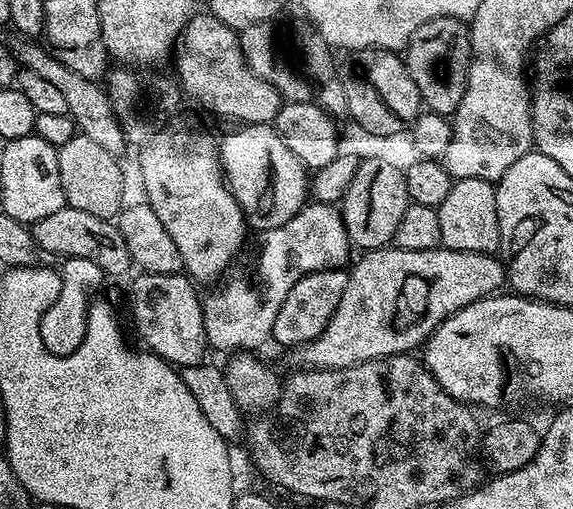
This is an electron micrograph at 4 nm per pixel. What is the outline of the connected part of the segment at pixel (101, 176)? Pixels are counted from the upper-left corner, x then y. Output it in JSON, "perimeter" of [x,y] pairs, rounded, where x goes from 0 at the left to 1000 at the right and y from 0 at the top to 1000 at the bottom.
{"perimeter":[[[133,263],[101,291],[99,326],[106,326],[106,365],[117,391],[115,407],[143,413],[148,420],[164,420],[168,428],[199,434],[215,415],[211,397],[213,338],[209,308],[190,303],[162,271]]]}

